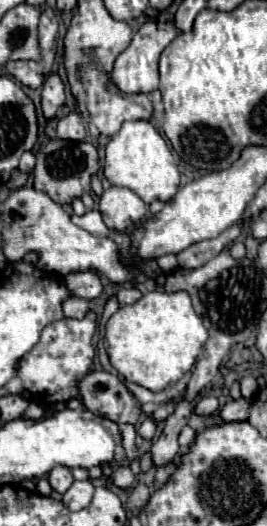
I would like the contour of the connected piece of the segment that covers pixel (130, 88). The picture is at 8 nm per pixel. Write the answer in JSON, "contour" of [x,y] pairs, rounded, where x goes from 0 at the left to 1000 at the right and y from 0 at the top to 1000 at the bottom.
{"contour":[[[547,40],[509,63],[494,82],[479,86],[472,97],[457,97],[427,120],[419,135],[419,154],[442,162],[449,173],[464,177],[562,177],[592,169],[592,108],[614,97],[614,89],[667,67],[667,55],[652,40]]]}

